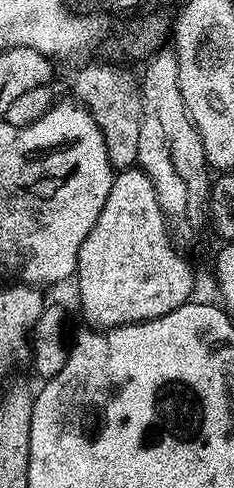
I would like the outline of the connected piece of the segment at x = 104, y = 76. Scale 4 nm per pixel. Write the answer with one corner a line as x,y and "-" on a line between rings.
91,62
83,66
75,74
71,86
75,89
74,97
93,116
97,128
101,128
101,136
105,136
105,148
109,152
109,160
116,171
132,169
137,163
137,143
141,137
141,112
143,104
139,93
139,82
127,70
119,66
110,66
107,62

